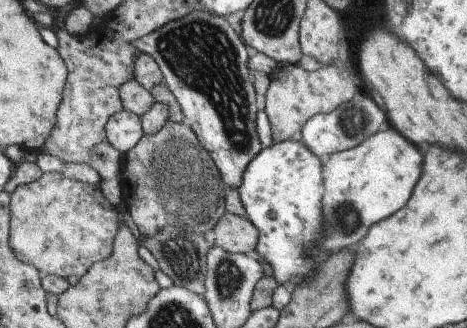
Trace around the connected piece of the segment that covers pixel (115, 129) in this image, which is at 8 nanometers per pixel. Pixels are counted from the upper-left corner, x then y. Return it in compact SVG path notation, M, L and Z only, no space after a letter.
M124 108L109 119L108 139L123 154L135 149L145 133L142 117L133 111Z

